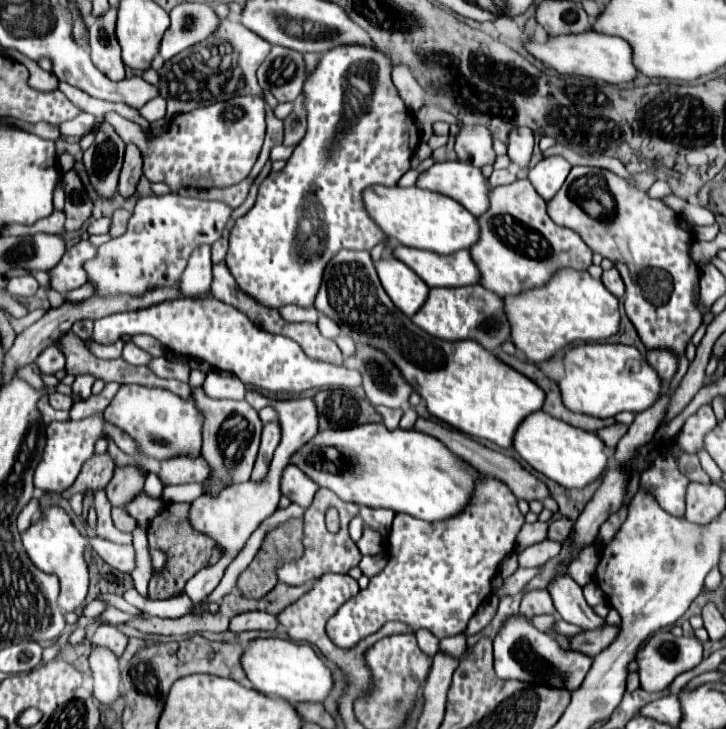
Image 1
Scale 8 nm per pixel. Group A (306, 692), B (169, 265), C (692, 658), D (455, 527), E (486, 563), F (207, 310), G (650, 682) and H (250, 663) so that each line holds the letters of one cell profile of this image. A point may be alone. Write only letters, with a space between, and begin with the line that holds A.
A H
B
C G
D E
F

